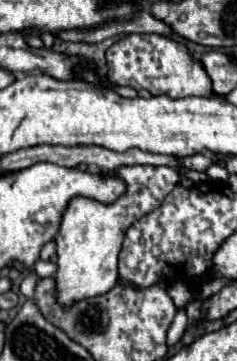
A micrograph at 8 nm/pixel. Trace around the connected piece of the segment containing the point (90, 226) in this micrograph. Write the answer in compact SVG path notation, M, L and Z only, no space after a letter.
M122 166L114 172L128 184L128 190L118 202L106 206L94 202L90 198L72 198L70 206L62 216L60 230L56 234L56 292L54 300L62 308L70 308L72 304L108 294L118 282L118 252L122 248L122 240L126 230L144 214L158 208L166 194L178 184L180 176L174 168L168 166Z

